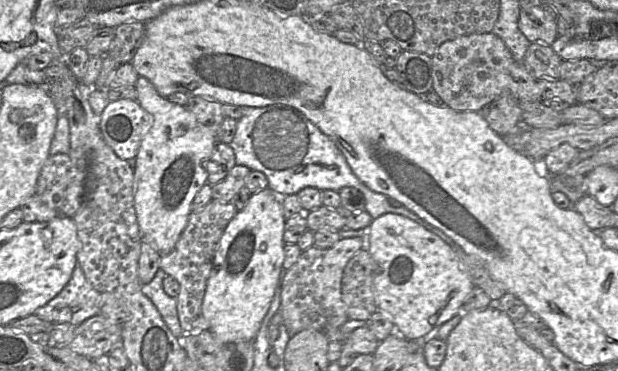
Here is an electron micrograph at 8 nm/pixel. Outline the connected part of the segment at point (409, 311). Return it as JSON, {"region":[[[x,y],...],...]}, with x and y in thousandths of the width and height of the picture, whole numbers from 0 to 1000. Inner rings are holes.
{"region":[[[625,574],[605,590],[591,639],[591,666],[608,706],[605,792],[612,836],[639,873],[639,898],[663,919],[683,919],[701,887],[728,863],[764,784],[764,763],[749,706],[712,639],[652,580]]]}

